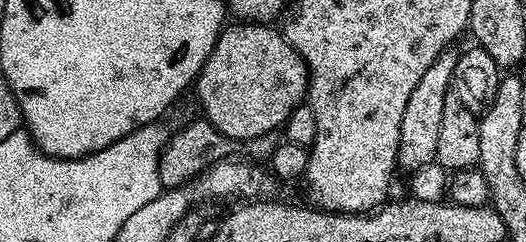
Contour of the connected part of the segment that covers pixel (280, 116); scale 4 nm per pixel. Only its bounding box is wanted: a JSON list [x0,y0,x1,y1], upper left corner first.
[196,23,308,143]

